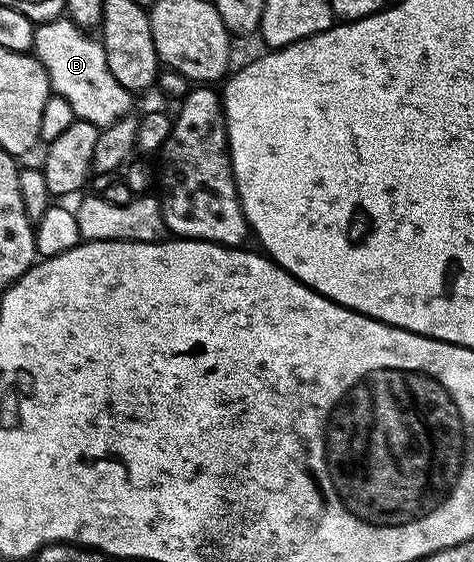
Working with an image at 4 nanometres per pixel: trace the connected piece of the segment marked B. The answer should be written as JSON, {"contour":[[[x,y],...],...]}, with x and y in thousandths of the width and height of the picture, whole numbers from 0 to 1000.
{"contour":[[[143,28],[84,39],[70,59],[68,93],[101,130],[105,160],[150,183],[160,214],[219,226],[243,219],[253,208],[274,206],[283,167],[259,155],[243,133],[234,133],[211,71],[146,36]]]}

